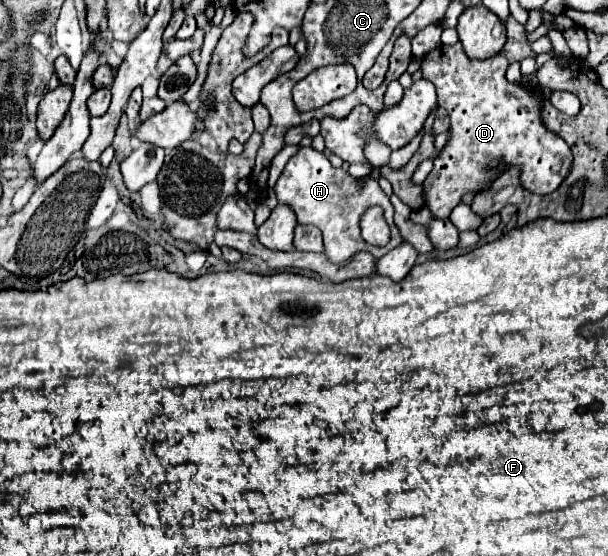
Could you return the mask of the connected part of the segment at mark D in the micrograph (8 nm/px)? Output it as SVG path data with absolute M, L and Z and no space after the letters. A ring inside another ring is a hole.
M455 43L455 47L441 45L423 57L423 77L435 85L439 107L443 107L451 119L447 131L449 141L423 183L425 205L435 218L449 218L465 194L487 191L491 181L511 167L519 167L521 185L537 195L553 193L563 181L561 167L565 167L563 171L571 167L573 155L569 145L541 123L543 95L539 95L535 87L507 81L507 67L509 61L505 55L483 61L467 59L461 43ZM491 159L499 159L499 165L493 169L487 167Z

